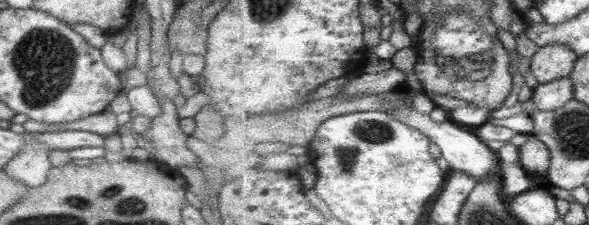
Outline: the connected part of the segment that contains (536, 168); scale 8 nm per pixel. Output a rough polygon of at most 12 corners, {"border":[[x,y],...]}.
{"border":[[529,135],[519,147],[519,164],[549,178],[551,151]]}

